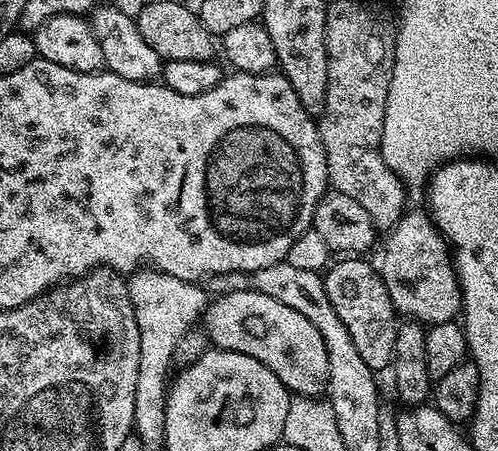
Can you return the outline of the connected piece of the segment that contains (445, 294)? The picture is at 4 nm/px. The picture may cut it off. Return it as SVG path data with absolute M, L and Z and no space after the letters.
M407 209L385 235L380 273L395 311L427 327L453 322L462 312L462 289L454 270L452 247L425 209Z

